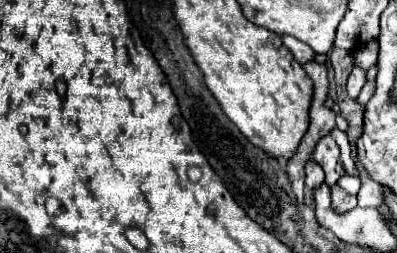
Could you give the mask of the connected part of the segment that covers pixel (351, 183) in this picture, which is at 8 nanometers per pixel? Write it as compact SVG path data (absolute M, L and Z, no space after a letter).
M345 174L337 184L339 184L343 190L347 190L349 194L357 194L357 192L359 192L359 178L355 178L355 176Z

